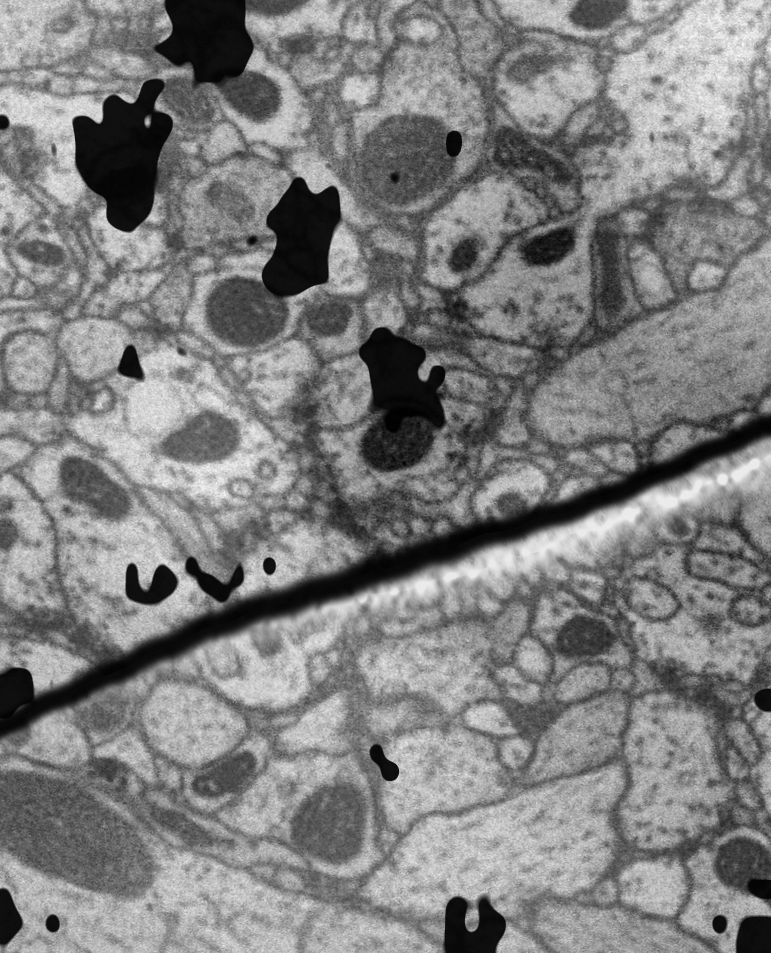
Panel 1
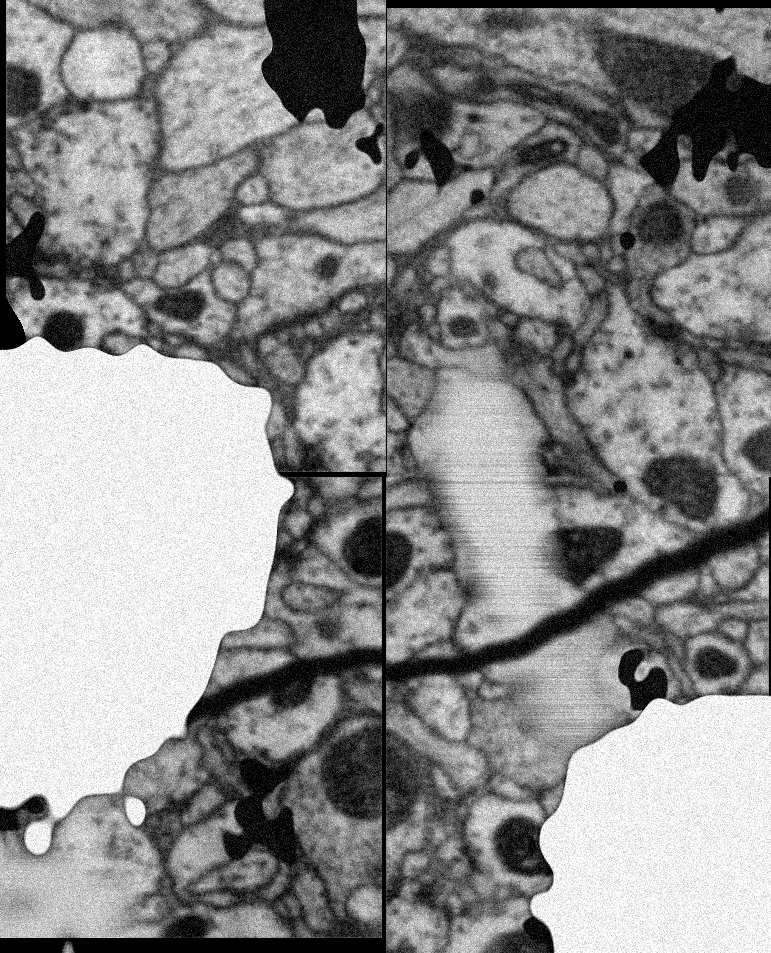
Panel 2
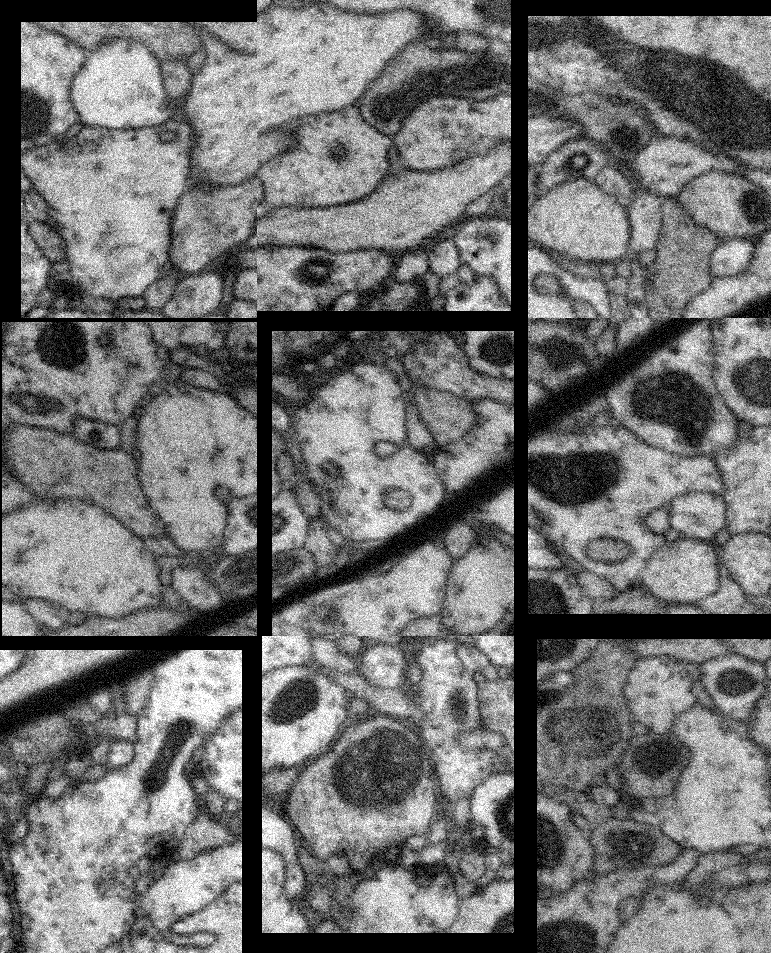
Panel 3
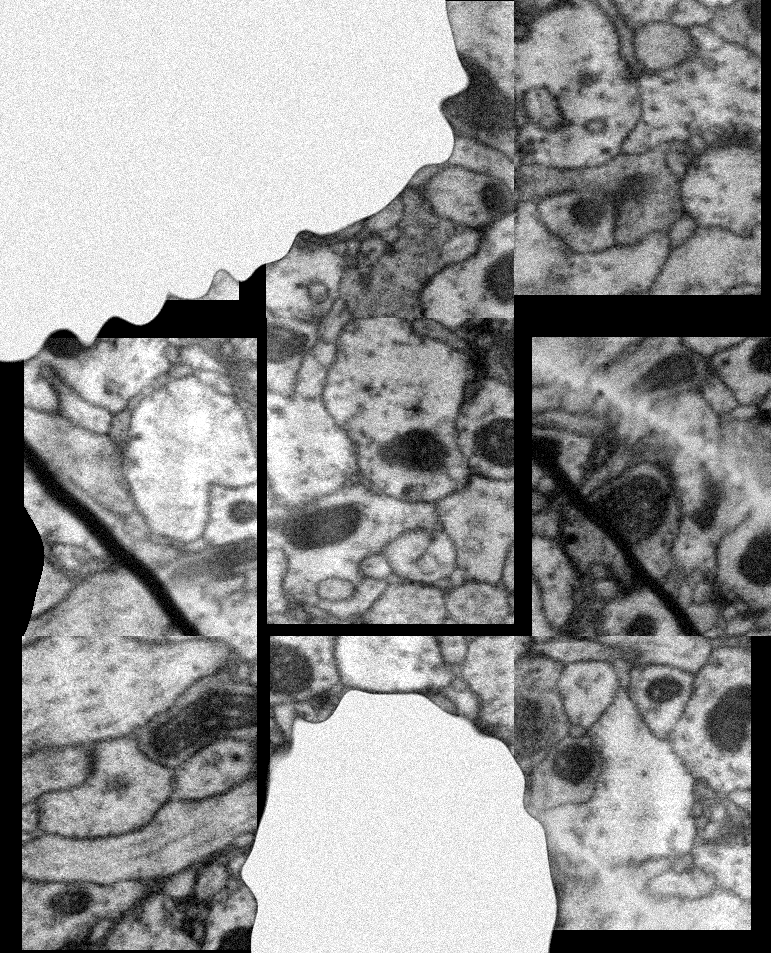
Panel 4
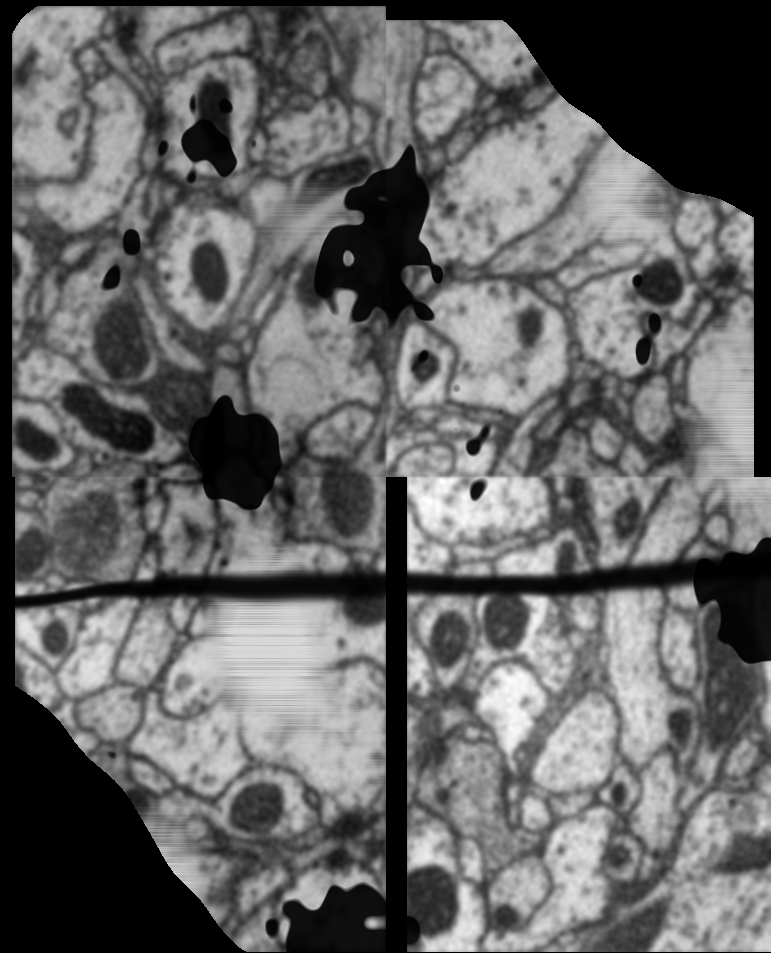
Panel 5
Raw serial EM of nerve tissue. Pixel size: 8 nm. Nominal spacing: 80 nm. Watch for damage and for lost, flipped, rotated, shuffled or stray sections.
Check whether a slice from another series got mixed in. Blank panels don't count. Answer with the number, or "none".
none

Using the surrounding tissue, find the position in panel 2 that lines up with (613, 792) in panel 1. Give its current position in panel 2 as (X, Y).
(150, 157)

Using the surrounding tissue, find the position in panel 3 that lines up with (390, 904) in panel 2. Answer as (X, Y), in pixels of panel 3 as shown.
(396, 886)

